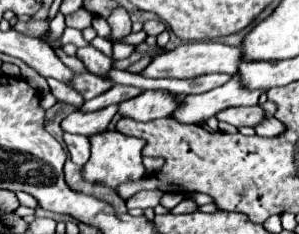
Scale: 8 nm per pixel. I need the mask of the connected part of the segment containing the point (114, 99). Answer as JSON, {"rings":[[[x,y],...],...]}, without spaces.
{"rings":[[[113,85],[113,87],[111,87],[109,91],[105,91],[103,95],[85,101],[85,103],[79,107],[79,111],[83,111],[83,113],[97,111],[97,109],[103,109],[103,107],[107,107],[107,105],[111,105],[111,103],[123,103],[123,101],[127,101],[127,99],[133,99],[133,97],[139,95],[139,93],[141,93],[141,91],[139,91],[137,87]]]}

